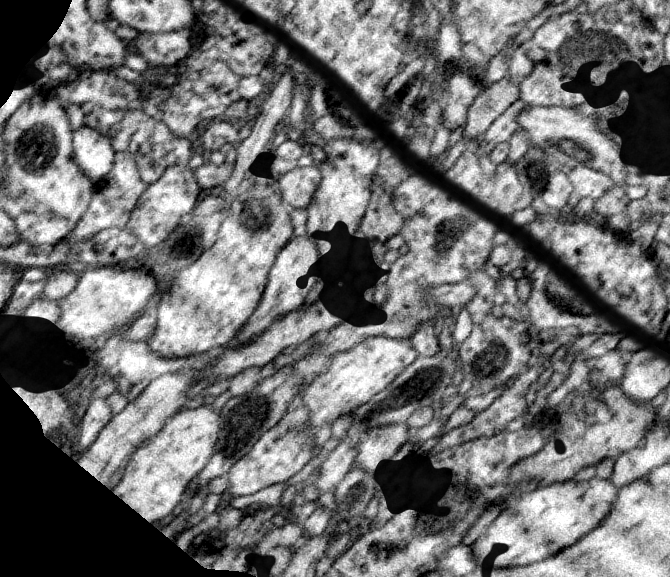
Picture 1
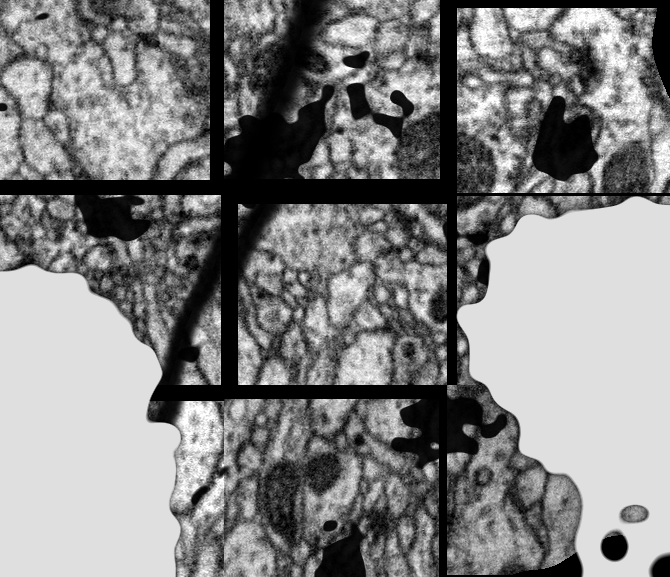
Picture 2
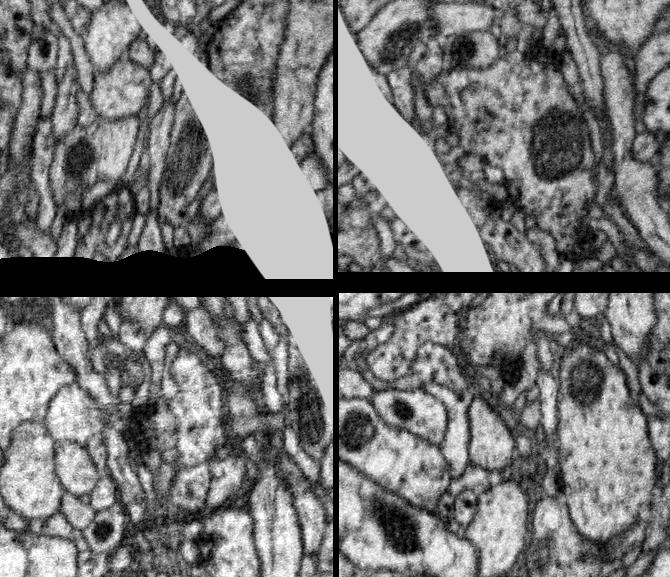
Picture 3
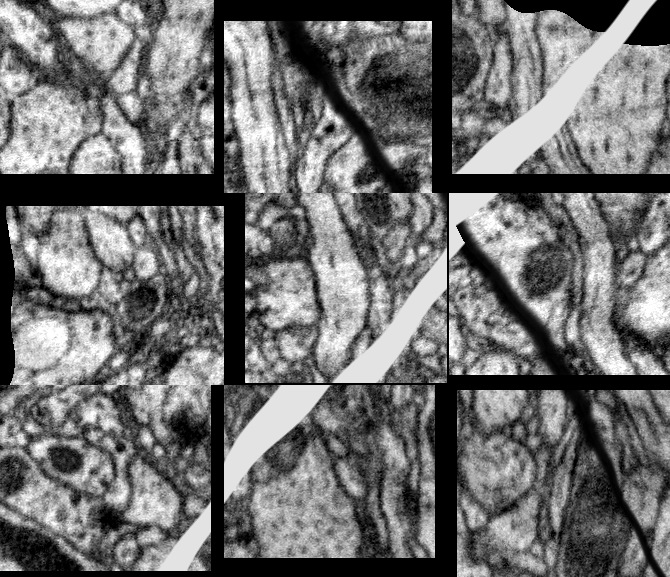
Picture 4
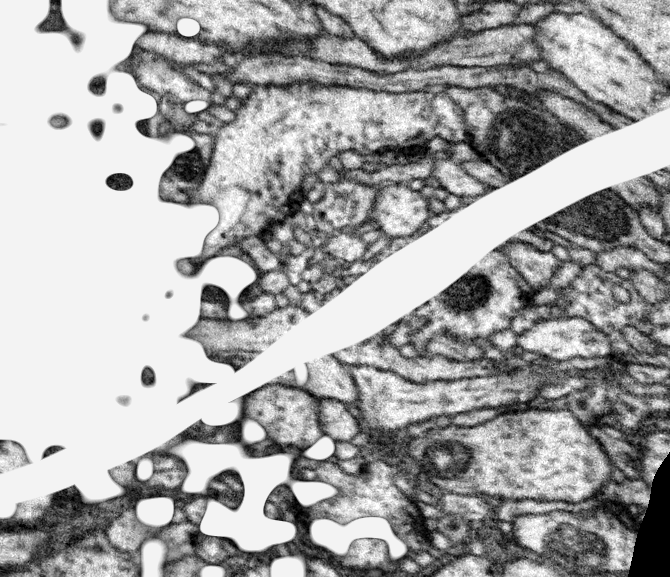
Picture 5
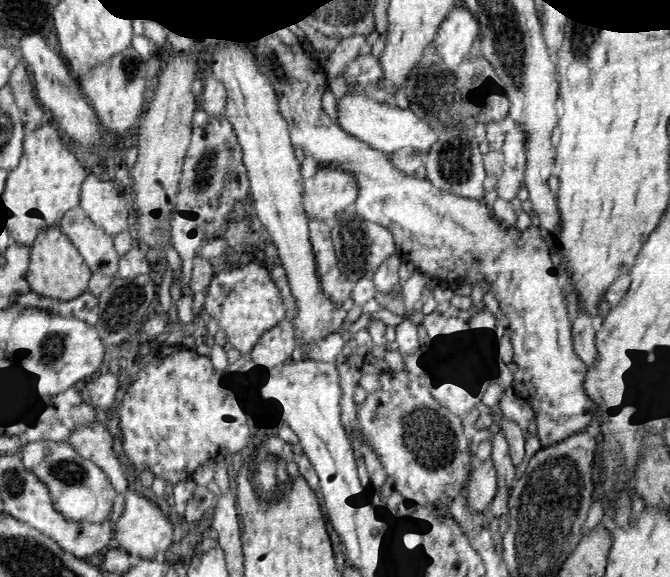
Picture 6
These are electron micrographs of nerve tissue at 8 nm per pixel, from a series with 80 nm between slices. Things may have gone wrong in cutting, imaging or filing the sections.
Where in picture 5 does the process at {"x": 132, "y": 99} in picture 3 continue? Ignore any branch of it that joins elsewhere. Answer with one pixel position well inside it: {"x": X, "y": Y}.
{"x": 479, "y": 296}

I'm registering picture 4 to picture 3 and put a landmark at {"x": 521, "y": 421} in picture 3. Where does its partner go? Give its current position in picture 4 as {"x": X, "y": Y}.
{"x": 192, "y": 472}

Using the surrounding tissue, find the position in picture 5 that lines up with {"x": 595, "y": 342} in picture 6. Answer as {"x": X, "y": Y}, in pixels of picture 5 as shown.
{"x": 388, "y": 70}

